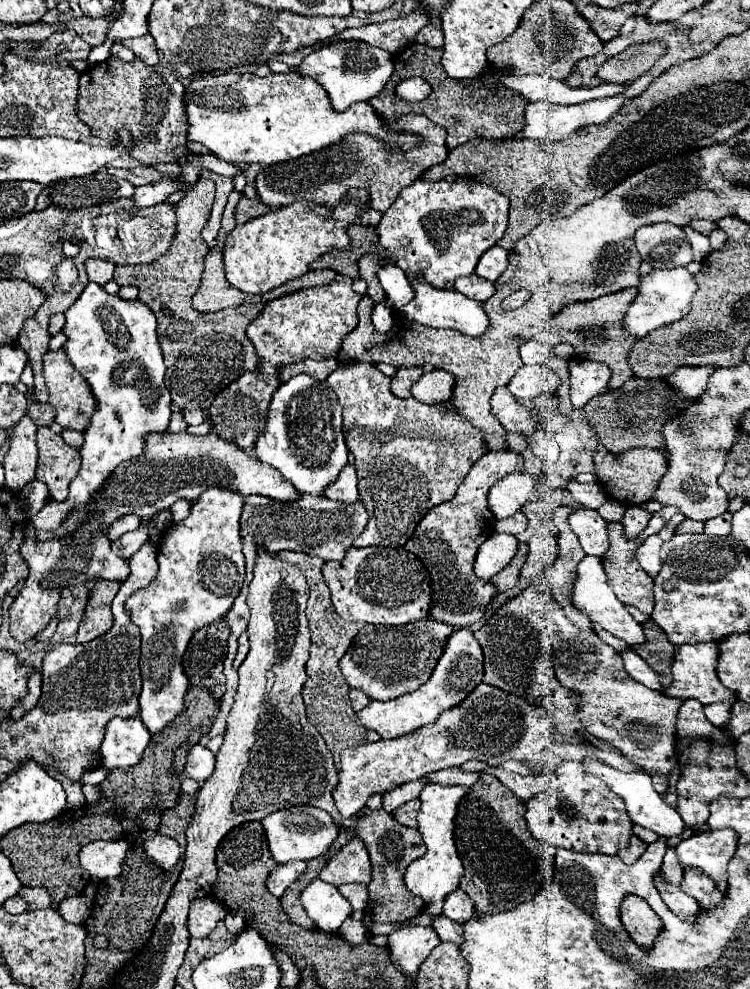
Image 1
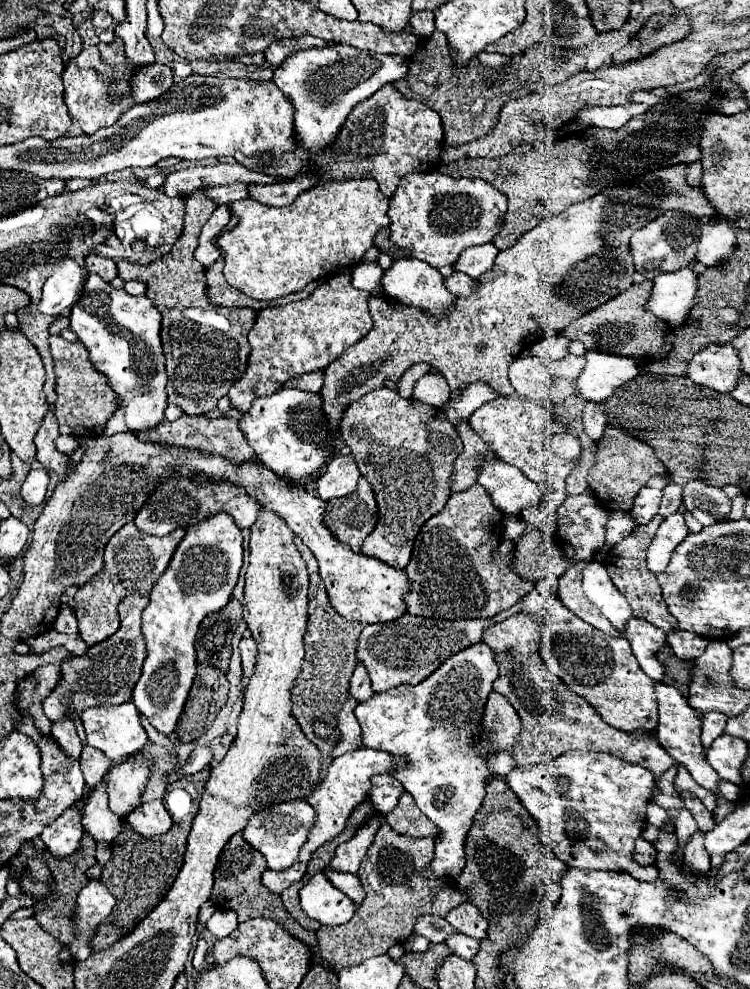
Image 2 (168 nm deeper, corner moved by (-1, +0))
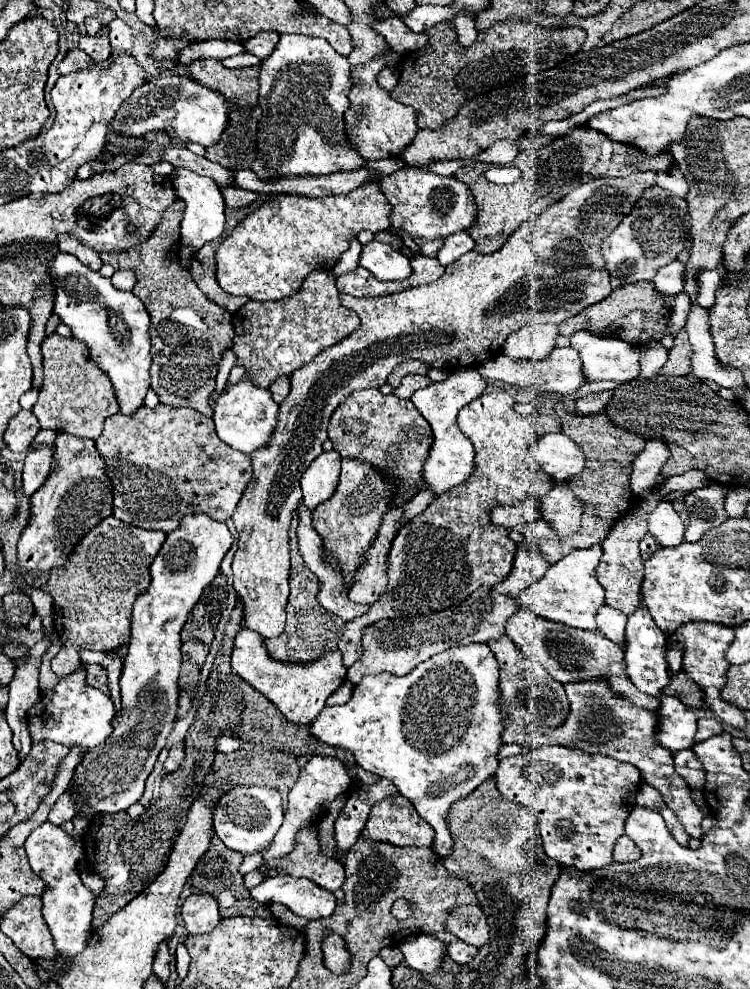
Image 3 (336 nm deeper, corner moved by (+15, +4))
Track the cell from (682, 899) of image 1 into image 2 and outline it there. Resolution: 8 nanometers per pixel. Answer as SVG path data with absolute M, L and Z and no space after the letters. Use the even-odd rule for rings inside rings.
M566 752L552 762L526 766L522 770L512 770L508 776L508 786L516 792L524 808L536 820L540 828L542 842L568 866L594 868L594 870L624 870L636 880L656 882L660 870L656 866L640 866L632 860L634 840L646 826L646 804L652 796L654 776L650 770L624 762L610 754L596 752Z

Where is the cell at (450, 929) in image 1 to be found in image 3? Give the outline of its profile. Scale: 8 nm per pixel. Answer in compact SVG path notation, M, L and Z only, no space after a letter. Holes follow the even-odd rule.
M458 940L458 942L448 944L448 956L458 964L468 964L476 954L478 954L478 948L474 948L474 946L466 944L466 942Z

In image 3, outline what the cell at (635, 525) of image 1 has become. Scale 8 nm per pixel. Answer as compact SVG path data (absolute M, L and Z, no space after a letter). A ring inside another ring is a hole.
M648 438L642 454L634 460L634 470L630 478L630 488L634 496L642 498L660 482L660 470L670 458L670 450L664 440Z

